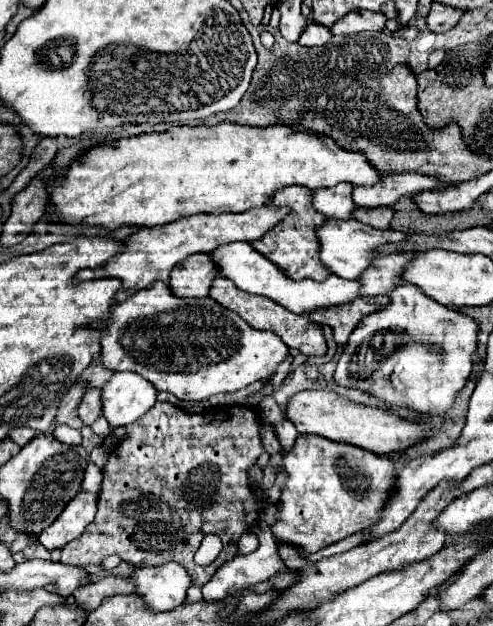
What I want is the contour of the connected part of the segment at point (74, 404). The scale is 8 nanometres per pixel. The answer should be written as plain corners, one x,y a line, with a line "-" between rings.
79,381
77,385
73,385
67,391
67,395
59,403
59,413
57,413
51,429
61,425
61,423
65,423
65,425
69,425
73,429
81,429
83,427
83,421
79,421
79,415
77,415
77,409
79,409
79,401
83,399
83,393
87,393
87,389
89,389
89,385

